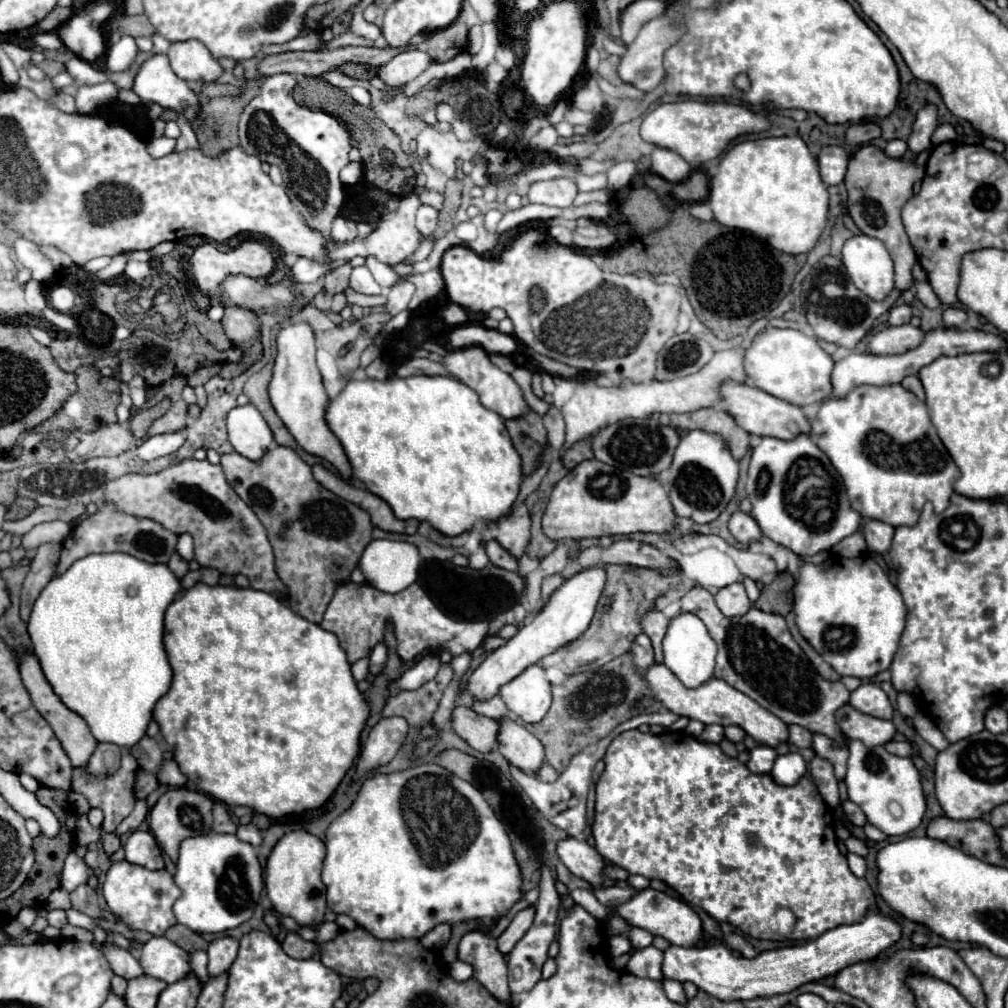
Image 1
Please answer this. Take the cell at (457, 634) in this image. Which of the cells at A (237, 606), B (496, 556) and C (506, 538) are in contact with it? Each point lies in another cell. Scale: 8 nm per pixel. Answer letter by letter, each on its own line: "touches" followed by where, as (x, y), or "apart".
A: touches (338, 642)
B: apart
C: apart

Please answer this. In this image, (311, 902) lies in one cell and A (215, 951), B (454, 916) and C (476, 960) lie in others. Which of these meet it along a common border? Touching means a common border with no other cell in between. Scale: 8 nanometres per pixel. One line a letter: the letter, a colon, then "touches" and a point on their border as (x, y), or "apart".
A: apart
B: touches (321, 875)
C: apart

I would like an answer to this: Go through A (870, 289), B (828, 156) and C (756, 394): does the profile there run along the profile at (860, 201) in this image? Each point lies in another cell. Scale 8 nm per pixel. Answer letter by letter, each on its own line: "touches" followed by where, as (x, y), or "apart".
A: touches (886, 250)
B: touches (846, 169)
C: apart

